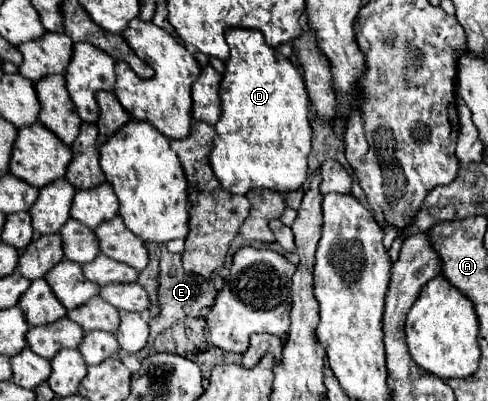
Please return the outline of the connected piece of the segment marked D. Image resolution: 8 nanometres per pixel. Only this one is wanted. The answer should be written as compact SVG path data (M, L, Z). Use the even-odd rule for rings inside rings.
M231 28L225 32L225 38L231 48L231 56L225 62L227 70L219 90L223 112L215 124L215 140L209 154L211 168L223 188L237 196L245 196L255 188L267 188L281 194L299 190L307 180L307 156L311 152L311 106L303 74L277 48L271 48L259 30Z

